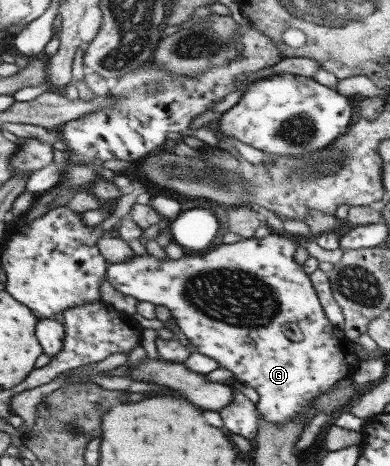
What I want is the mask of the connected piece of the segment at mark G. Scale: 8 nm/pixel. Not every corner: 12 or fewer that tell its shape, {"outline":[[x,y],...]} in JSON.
{"outline":[[275,231],[110,264],[273,425],[359,364]]}

